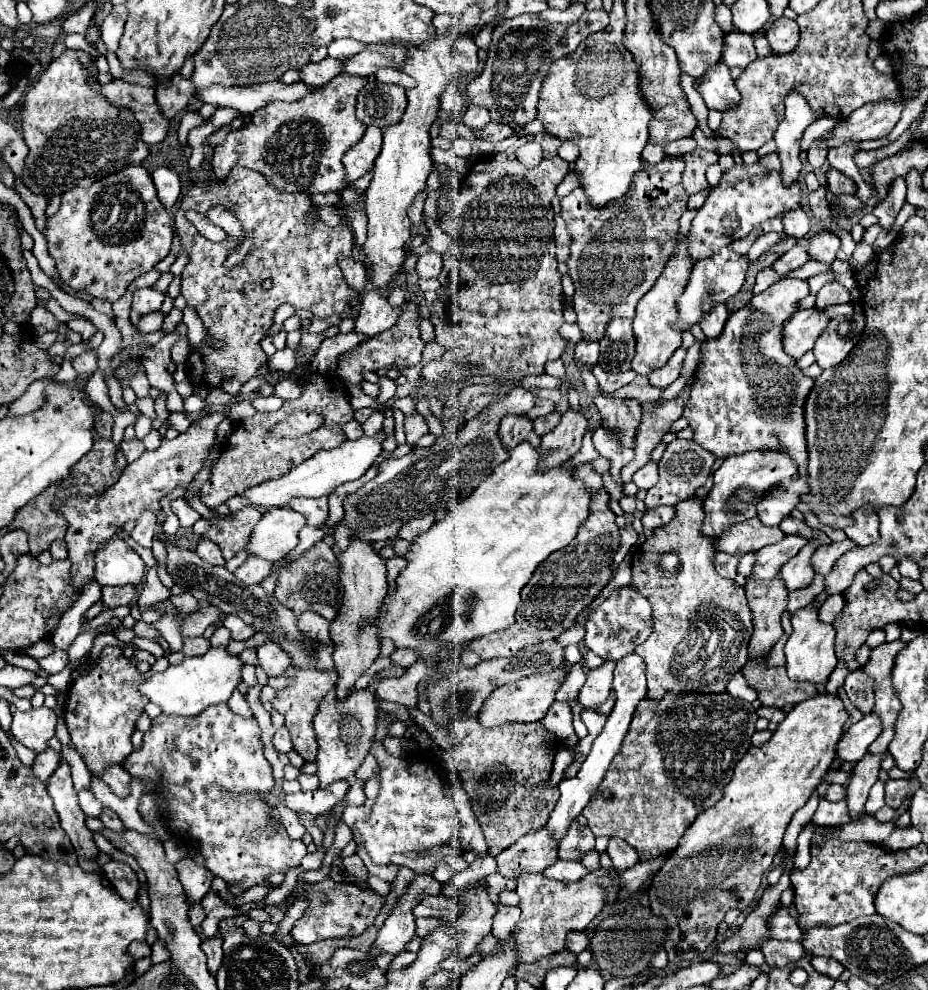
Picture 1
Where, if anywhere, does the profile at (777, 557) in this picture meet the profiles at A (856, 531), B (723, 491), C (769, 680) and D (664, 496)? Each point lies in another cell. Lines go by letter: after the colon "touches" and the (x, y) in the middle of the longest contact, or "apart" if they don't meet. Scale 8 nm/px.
A: apart
B: apart
C: apart
D: apart

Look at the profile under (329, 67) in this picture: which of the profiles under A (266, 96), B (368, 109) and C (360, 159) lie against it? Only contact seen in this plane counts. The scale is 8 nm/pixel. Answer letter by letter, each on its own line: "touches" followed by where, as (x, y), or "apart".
A: touches (309, 84)
B: apart
C: apart

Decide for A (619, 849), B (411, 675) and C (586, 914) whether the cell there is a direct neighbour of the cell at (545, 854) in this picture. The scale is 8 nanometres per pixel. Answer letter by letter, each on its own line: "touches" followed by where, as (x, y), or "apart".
A: apart
B: apart
C: touches (528, 872)

